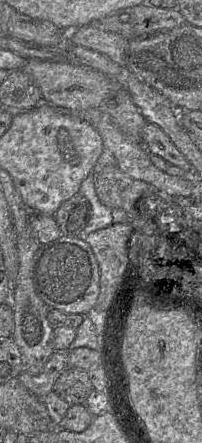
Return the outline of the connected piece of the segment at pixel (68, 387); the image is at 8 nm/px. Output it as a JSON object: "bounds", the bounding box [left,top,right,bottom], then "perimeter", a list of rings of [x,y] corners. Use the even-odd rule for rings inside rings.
{"bounds":[53,367,94,405],"perimeter":[[[67,367],[56,378],[53,391],[69,405],[85,404],[94,390],[88,370]]]}

